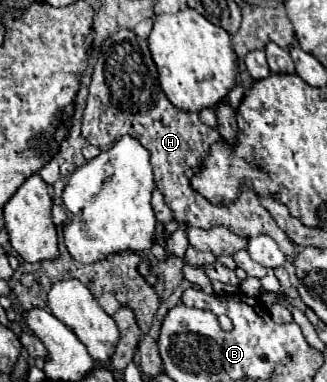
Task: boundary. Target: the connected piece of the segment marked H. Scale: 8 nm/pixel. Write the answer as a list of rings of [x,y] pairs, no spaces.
[[[120,29],[104,39],[98,61],[94,65],[82,119],[82,135],[92,145],[106,151],[126,133],[130,133],[150,151],[156,187],[164,193],[166,203],[172,207],[174,217],[180,223],[202,229],[226,225],[236,235],[248,239],[256,235],[270,235],[286,255],[296,251],[284,231],[278,229],[270,213],[258,203],[258,197],[250,191],[250,187],[242,187],[238,199],[230,205],[210,203],[204,195],[198,195],[198,191],[190,187],[190,179],[198,173],[198,169],[204,167],[204,159],[210,153],[210,147],[222,141],[222,137],[218,129],[204,125],[198,113],[180,111],[166,99],[158,83],[158,71],[150,55],[148,41],[142,37],[136,39],[136,33],[130,29]]]

